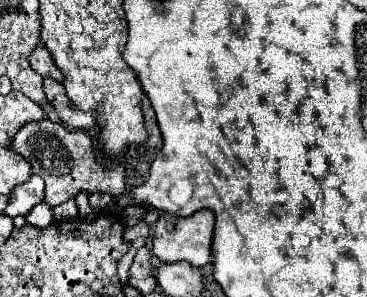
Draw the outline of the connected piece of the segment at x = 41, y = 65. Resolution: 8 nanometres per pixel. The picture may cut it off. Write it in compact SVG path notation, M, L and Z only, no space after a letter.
M40 42L38 48L32 52L30 56L30 66L34 72L38 72L42 78L52 78L62 82L62 72L52 64L52 56L48 54L48 50L44 48L44 44Z

